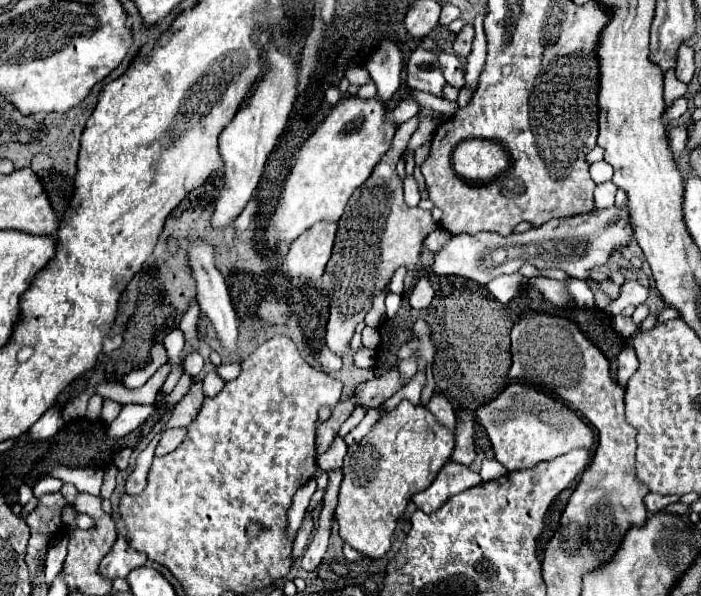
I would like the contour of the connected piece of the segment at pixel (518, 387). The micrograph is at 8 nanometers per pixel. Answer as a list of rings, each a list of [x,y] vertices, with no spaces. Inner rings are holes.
[[[523,383],[507,385],[499,397],[477,411],[479,423],[487,429],[495,459],[511,473],[535,467],[535,463],[561,457],[573,449],[589,449],[593,431],[563,401],[535,391]]]

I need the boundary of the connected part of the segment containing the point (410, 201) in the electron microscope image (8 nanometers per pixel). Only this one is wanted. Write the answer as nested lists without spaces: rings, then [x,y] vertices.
[[[405,175],[405,203],[409,205],[409,207],[417,207],[417,203],[419,203],[419,185],[417,185],[417,181],[415,181],[415,177],[413,175]]]

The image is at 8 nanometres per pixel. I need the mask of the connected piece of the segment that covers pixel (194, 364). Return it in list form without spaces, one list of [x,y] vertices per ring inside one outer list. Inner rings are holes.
[[[199,353],[187,355],[187,359],[185,359],[185,373],[191,375],[191,377],[197,377],[201,373],[201,369],[203,369],[203,357]]]

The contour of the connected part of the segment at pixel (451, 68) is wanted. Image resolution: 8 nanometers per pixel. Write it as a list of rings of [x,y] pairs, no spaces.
[[[441,53],[441,67],[443,67],[443,77],[449,85],[455,85],[455,87],[463,87],[465,85],[465,77],[463,77],[463,67],[459,63],[459,59],[455,55],[449,55],[449,53]]]

